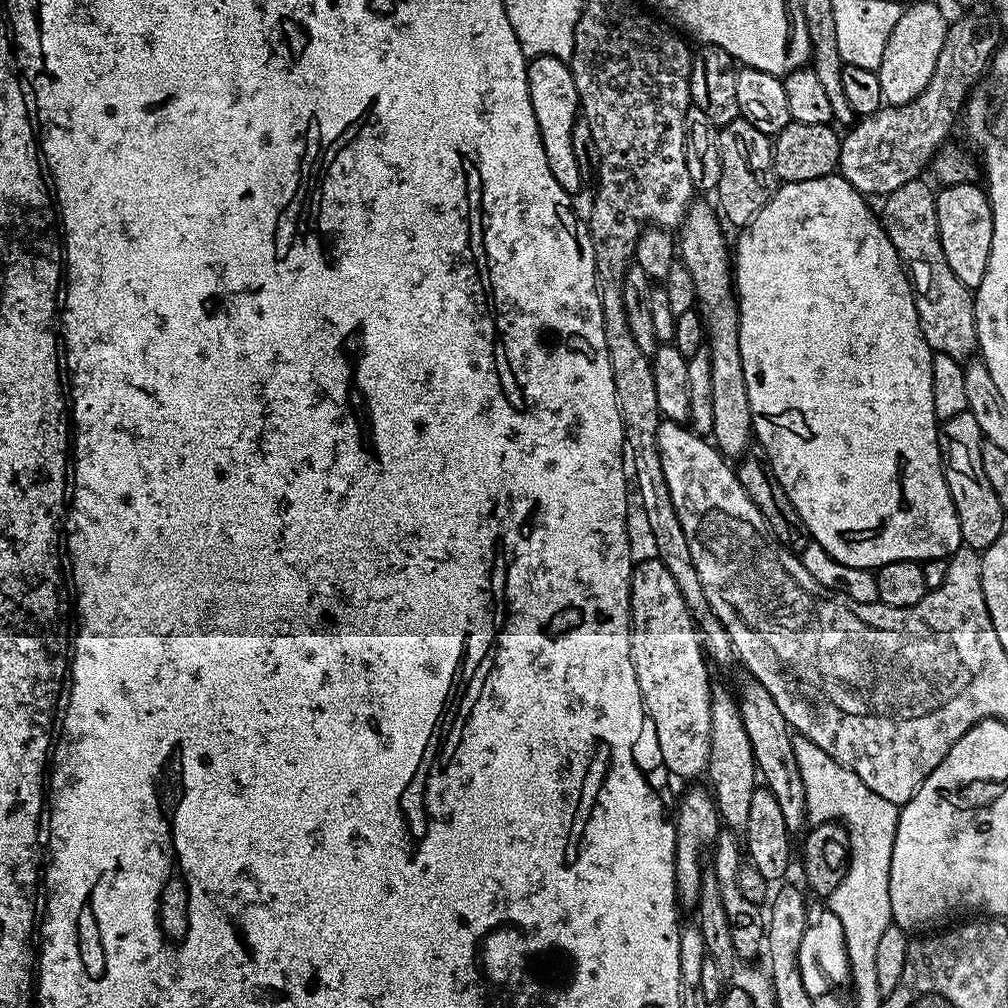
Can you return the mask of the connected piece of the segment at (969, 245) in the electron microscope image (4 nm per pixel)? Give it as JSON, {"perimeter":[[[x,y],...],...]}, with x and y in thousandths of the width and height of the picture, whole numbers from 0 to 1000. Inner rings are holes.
{"perimeter":[[[971,182],[938,183],[929,190],[931,208],[931,232],[935,240],[935,252],[946,268],[946,276],[962,287],[972,285],[982,260],[982,248],[986,236],[986,216],[980,191]]]}

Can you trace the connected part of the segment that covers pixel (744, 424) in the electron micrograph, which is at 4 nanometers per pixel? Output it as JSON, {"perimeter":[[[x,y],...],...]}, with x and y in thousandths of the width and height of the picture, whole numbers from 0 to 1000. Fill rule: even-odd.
{"perimeter":[[[688,200],[683,205],[679,220],[673,227],[673,254],[685,268],[685,272],[688,272],[692,309],[698,314],[700,348],[704,355],[704,383],[707,384],[708,390],[708,419],[704,437],[720,454],[734,454],[743,447],[742,439],[747,439],[748,437],[746,408],[744,391],[740,391],[740,371],[736,371],[736,351],[732,347],[734,308],[728,289],[728,262],[724,257],[724,238],[722,242],[721,236],[718,235],[719,223],[711,207],[707,203],[706,206],[694,200]]]}

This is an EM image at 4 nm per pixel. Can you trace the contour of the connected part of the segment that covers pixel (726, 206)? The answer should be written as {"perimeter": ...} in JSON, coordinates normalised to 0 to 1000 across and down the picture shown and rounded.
{"perimeter":[[[731,117],[728,121],[717,124],[713,132],[712,149],[716,157],[716,177],[710,186],[712,195],[714,194],[712,206],[723,223],[726,221],[730,228],[738,228],[750,215],[752,208],[756,208],[756,204],[764,200],[772,183],[768,173],[766,139],[756,133],[756,129],[752,129],[749,121],[741,117]]]}

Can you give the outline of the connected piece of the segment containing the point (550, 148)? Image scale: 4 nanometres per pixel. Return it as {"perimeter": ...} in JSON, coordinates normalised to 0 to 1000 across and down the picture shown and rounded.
{"perimeter":[[[529,56],[523,61],[522,66],[526,101],[530,105],[530,117],[534,121],[538,149],[542,149],[542,162],[546,165],[546,173],[550,173],[550,181],[554,181],[558,188],[571,192],[571,189],[577,187],[577,182],[572,158],[569,157],[566,129],[569,127],[576,105],[564,61],[555,60],[549,56]]]}

